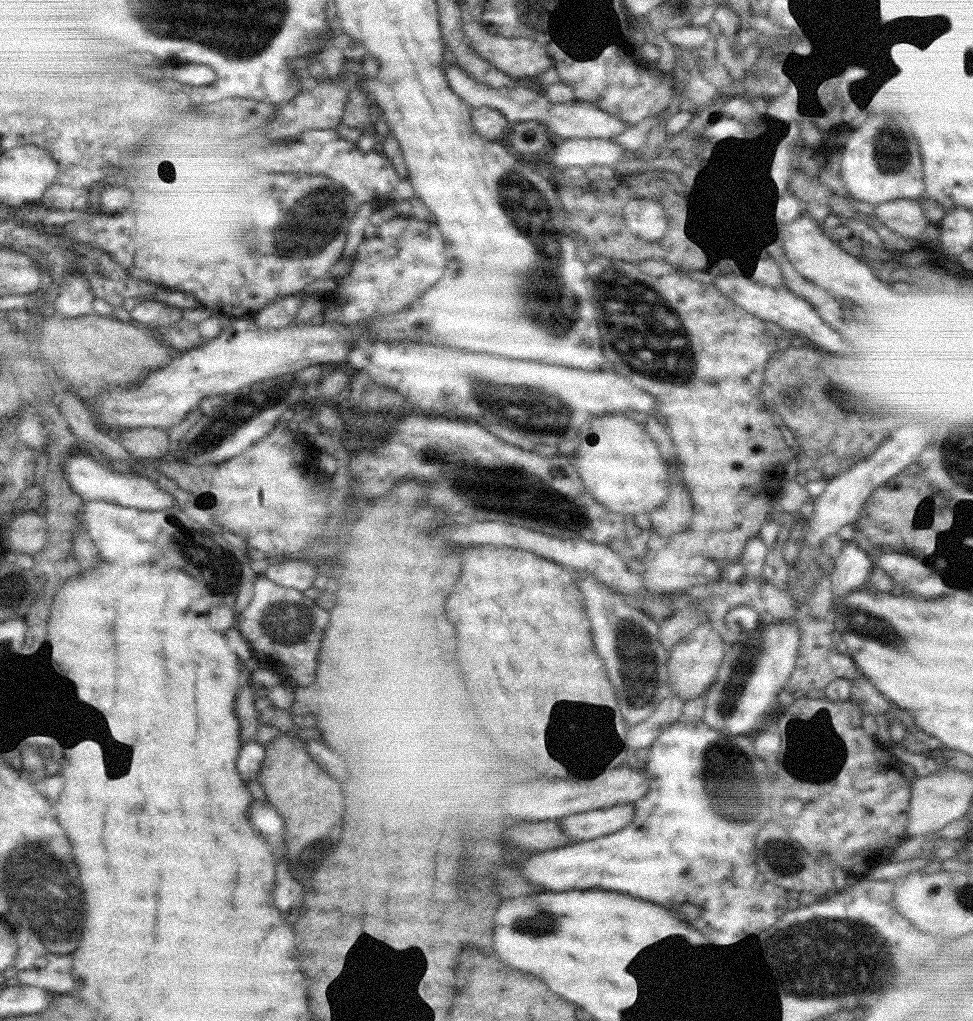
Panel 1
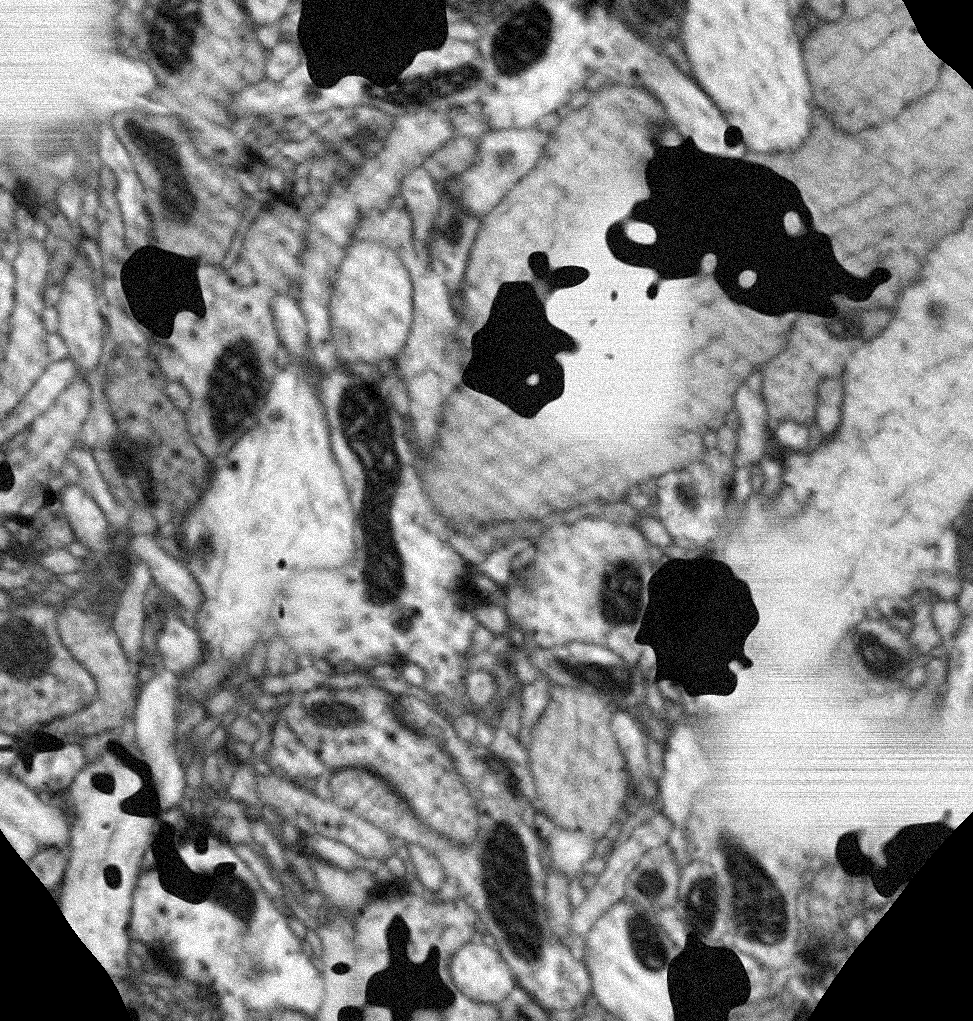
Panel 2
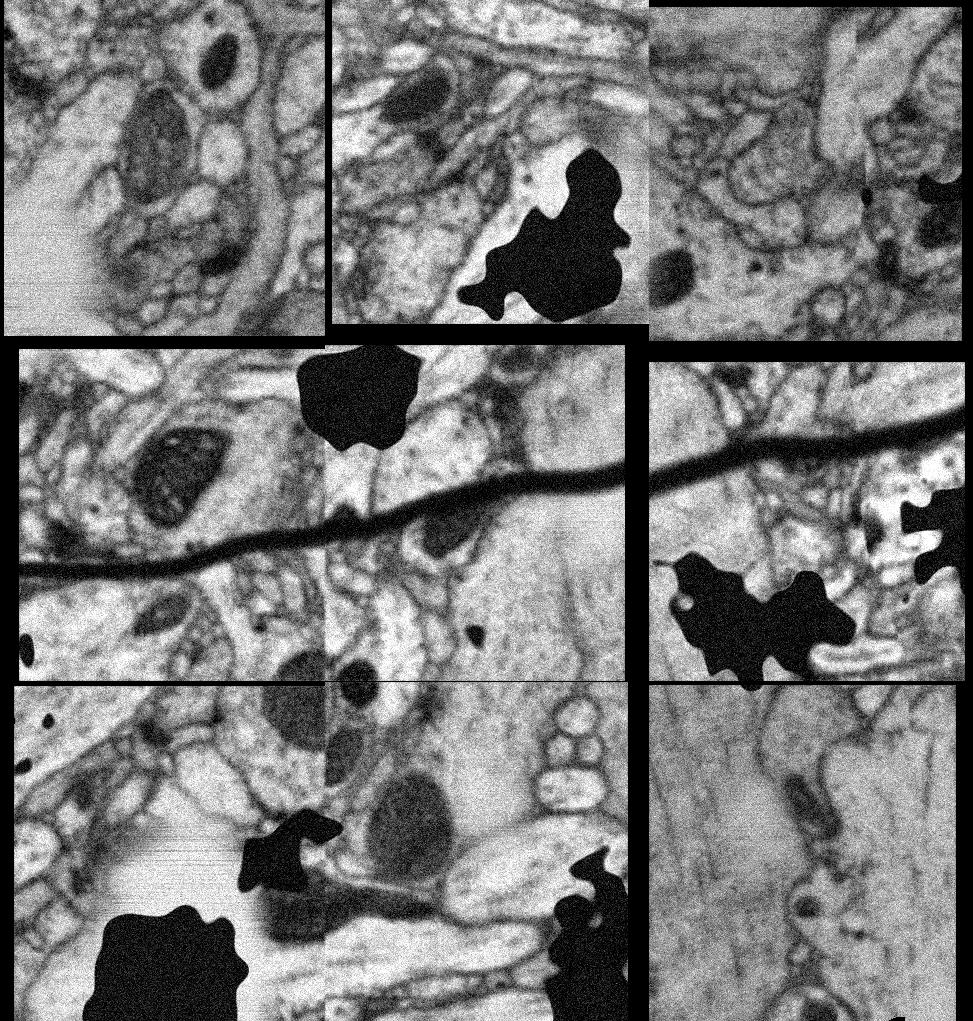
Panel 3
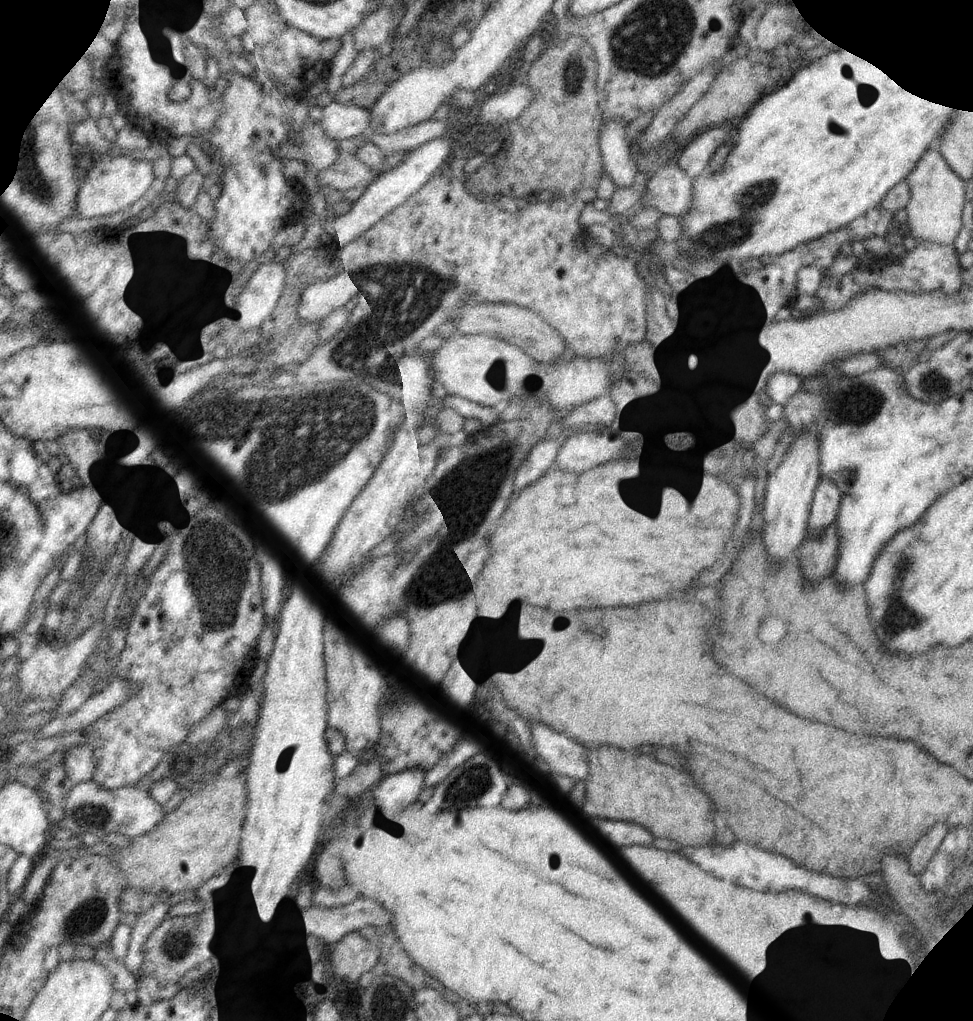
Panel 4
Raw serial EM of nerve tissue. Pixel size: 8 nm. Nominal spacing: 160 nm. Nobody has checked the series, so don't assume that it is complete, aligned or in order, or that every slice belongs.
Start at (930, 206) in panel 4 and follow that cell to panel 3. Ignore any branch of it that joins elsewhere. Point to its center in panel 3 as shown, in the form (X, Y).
(219, 790)

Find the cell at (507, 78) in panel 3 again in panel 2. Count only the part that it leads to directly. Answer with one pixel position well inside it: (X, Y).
(128, 625)

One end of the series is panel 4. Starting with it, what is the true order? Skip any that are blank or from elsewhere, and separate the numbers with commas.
4, 1, 2, 3

